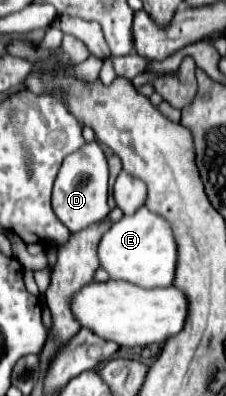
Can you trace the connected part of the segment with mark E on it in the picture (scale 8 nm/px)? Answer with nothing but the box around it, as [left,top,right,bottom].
[99,206,177,288]

